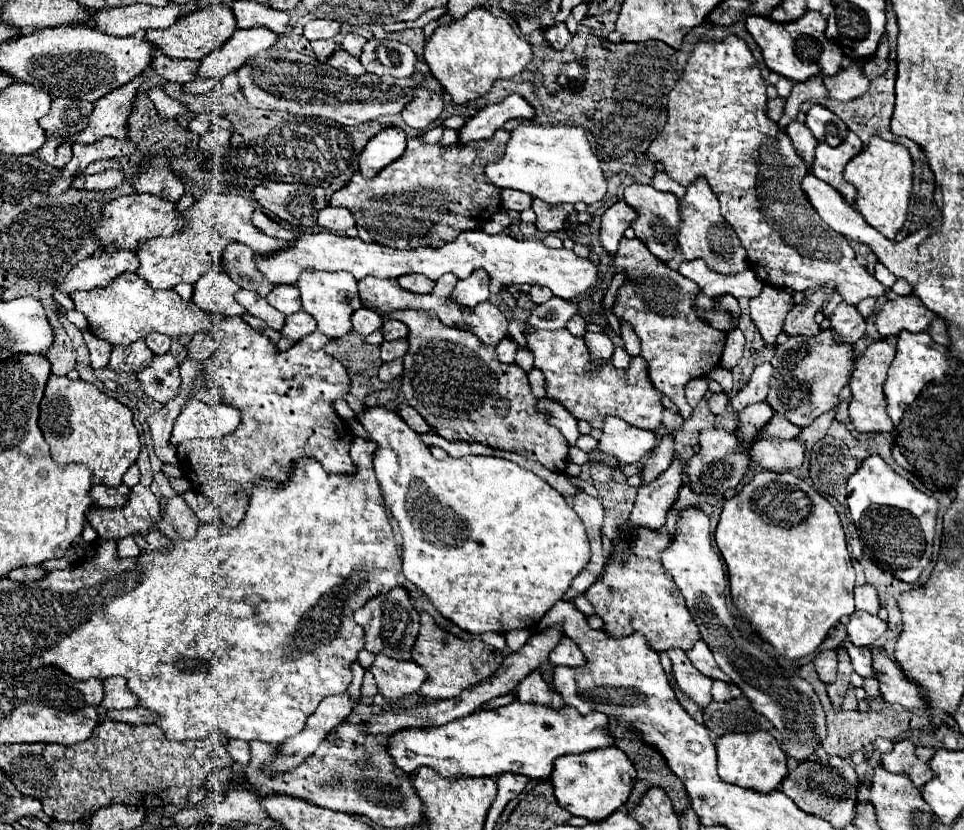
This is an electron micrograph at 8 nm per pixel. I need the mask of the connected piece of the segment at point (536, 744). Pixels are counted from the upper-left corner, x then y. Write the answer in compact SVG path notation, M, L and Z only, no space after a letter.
M514 699L506 707L476 711L440 727L396 731L390 739L388 753L408 775L428 765L442 777L498 777L512 771L530 779L548 779L556 757L604 749L614 743L616 737L608 729L608 717L600 711L582 715L574 707L552 709L548 705L520 703Z

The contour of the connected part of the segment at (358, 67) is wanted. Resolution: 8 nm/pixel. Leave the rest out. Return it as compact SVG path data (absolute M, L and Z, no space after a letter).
M338 49L334 51L330 57L328 57L328 65L344 71L344 73L350 73L350 75L364 75L366 69L362 67L362 63L358 61L358 57L352 57L350 53L346 53L344 49Z

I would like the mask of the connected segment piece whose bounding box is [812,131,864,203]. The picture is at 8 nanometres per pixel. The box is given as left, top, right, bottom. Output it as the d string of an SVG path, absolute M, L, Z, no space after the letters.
M848 131L848 135L838 147L830 147L828 143L818 143L816 147L816 159L812 163L812 173L818 179L830 183L834 189L838 189L848 199L848 203L856 199L856 187L852 187L852 183L844 179L844 167L852 159L852 155L856 155L862 147L864 143L852 131Z

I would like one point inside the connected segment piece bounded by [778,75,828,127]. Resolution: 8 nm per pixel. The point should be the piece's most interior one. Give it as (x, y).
(814, 87)

